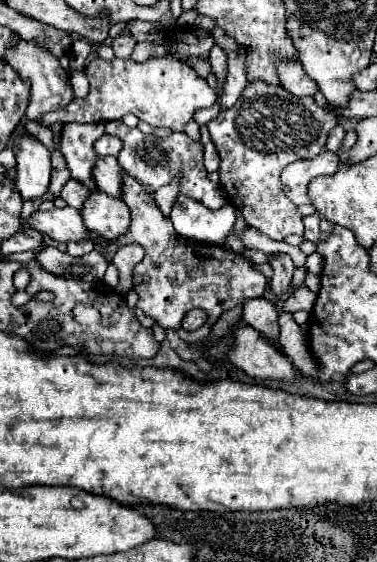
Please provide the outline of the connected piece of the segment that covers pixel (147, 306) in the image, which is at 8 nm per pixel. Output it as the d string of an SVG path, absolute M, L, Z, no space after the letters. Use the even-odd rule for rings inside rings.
M123 175L121 199L131 211L131 225L127 233L119 237L117 245L123 247L129 243L139 243L145 249L143 261L133 271L133 289L139 295L137 307L159 325L163 325L163 329L175 329L187 343L201 343L209 337L211 326L221 313L233 309L249 297L263 295L267 279L263 273L253 269L251 261L225 247L199 245L177 235L169 219L161 215L153 195L131 175ZM195 307L207 313L207 321L197 331L185 331L181 321Z

